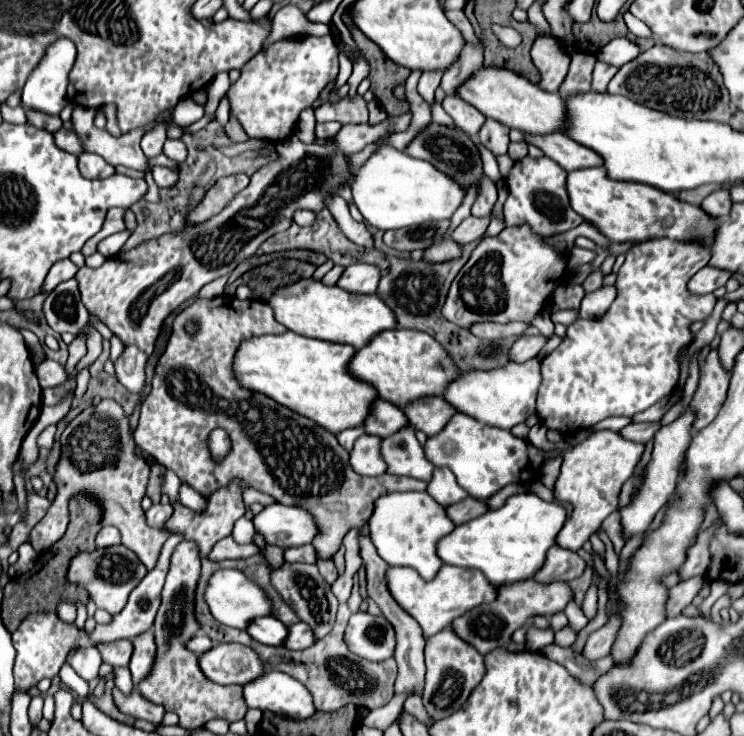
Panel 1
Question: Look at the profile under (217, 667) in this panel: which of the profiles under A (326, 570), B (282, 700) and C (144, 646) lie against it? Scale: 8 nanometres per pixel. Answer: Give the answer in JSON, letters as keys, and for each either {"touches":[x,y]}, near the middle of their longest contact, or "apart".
{"A":"apart","B":{"touches":[254,679]},"C":"apart"}

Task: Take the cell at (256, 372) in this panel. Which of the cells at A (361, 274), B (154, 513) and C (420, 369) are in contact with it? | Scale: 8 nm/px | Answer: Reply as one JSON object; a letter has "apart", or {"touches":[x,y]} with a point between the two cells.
{"A":"apart","B":"apart","C":{"touches":[362,379]}}

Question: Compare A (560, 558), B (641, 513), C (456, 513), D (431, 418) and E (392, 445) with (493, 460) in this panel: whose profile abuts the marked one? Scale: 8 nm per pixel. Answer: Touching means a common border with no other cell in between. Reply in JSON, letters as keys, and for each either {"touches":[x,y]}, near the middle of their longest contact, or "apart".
{"A":"apart","B":"apart","C":{"touches":[475,498]},"D":{"touches":[444,427]},"E":{"touches":[427,457]}}

